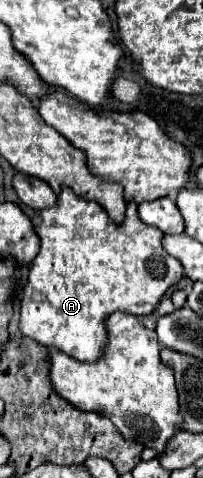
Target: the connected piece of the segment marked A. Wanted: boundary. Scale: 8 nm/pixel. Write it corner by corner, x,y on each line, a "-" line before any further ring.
64,188
58,196
58,204
42,210
40,216
42,224
36,226
40,236
40,252
32,262
28,282
20,294
18,322
20,334
36,340
38,344
66,352
68,356
82,362
96,362
102,358
108,344
106,320
112,312
120,310
132,316
150,314
158,306
164,292
184,278
182,264
162,246
164,234
140,220
136,204
126,206
124,224
118,226
110,220
100,204
86,202
70,188

